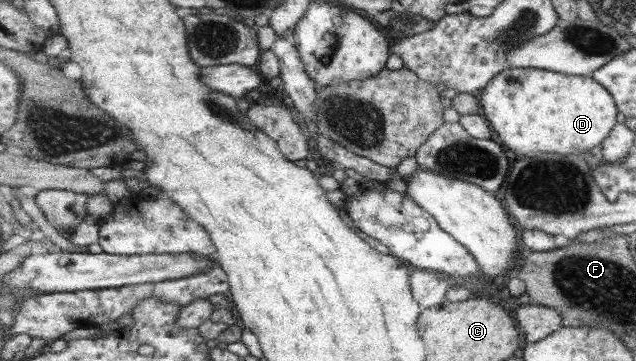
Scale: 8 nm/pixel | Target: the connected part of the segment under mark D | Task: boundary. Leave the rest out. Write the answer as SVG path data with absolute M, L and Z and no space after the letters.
M506 68L482 91L480 101L502 145L518 155L588 152L604 144L620 113L614 95L594 78L536 68Z

